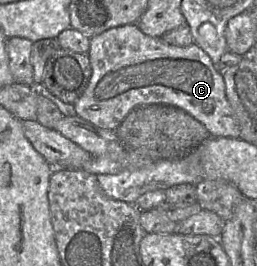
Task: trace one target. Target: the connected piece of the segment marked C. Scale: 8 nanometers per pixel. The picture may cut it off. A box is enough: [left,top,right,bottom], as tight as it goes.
[74,25,239,139]

